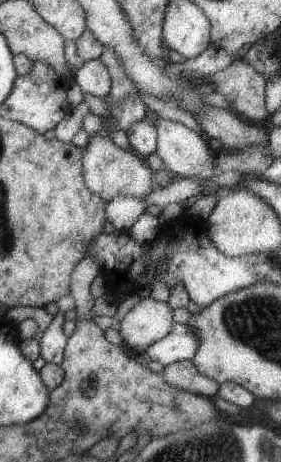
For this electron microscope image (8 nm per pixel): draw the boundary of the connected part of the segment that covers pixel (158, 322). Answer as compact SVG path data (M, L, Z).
M151 296L141 298L118 322L125 343L136 353L169 335L173 325L173 310L169 302L161 302Z

